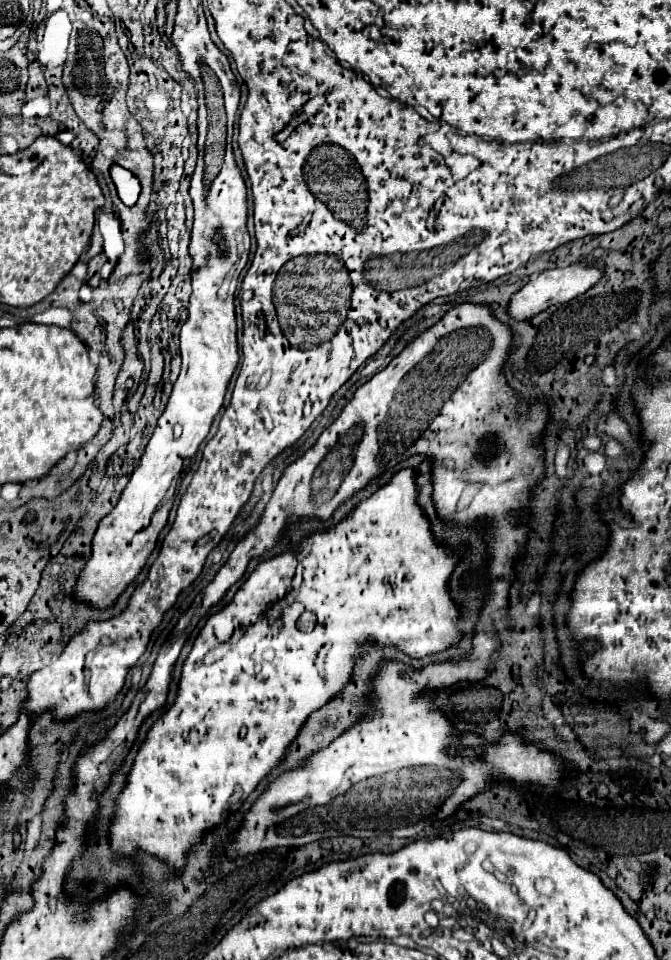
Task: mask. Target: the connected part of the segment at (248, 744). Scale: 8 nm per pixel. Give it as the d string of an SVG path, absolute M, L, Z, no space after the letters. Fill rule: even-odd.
M400 470L400 472L396 472L396 476L394 476L394 480L390 484L386 484L376 494L372 494L370 498L360 502L358 508L354 512L350 512L346 520L342 520L340 524L336 524L336 526L332 526L332 528L328 528L324 532L318 532L314 538L310 538L306 544L302 544L300 554L302 554L302 558L306 558L304 560L304 580L302 580L302 586L300 586L300 594L294 598L294 602L290 606L282 606L282 610L278 614L270 614L268 612L270 606L274 606L276 602L284 600L290 594L292 580L296 576L298 556L296 554L282 554L278 558L262 562L250 574L250 578L244 582L244 586L240 586L240 590L236 592L234 600L228 606L224 606L220 612L212 614L208 618L208 622L204 624L204 628L200 630L200 634L196 636L192 652L190 652L190 656L186 658L186 662L182 666L182 678L180 678L180 684L178 684L176 702L150 728L148 738L140 746L140 750L136 754L136 762L134 762L130 774L128 774L128 784L126 784L126 788L122 790L122 794L116 800L116 816L114 816L112 832L110 832L114 852L132 854L134 850L146 850L152 856L158 856L162 862L168 862L174 868L182 868L184 866L184 852L192 844L196 844L200 840L200 834L206 828L212 828L212 826L216 826L218 822L224 820L224 814L230 810L230 796L232 794L244 794L244 798L246 798L256 788L256 784L274 766L280 764L280 760L284 758L286 746L296 738L296 734L300 732L300 728L306 722L306 718L314 710L322 708L330 698L340 694L342 684L350 678L356 654L362 652L358 648L358 644L364 642L366 638L374 638L382 646L398 646L400 650L404 650L412 658L422 658L426 654L444 650L444 648L448 648L450 644L456 644L462 638L458 628L456 628L456 624L460 620L460 612L458 612L456 604L448 598L448 592L446 592L446 580L450 578L450 572L452 572L452 568L456 564L456 558L452 558L448 552L444 552L442 548L438 548L434 544L432 532L430 532L430 522L424 518L424 514L416 506L416 486L414 486L414 472L412 470ZM302 612L312 612L316 616L316 624L314 624L314 628L310 632L304 632L304 630L300 630L296 626L296 620L300 618ZM324 642L330 642L332 650L324 658L324 670L318 672L318 668L314 666L314 660L316 660L318 650L324 646Z

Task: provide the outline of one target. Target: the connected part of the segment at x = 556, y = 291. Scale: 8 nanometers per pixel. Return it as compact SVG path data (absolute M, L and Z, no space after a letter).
M576 262L568 268L556 268L556 270L546 270L540 276L532 278L522 290L512 294L506 312L514 322L526 322L532 320L536 314L544 312L548 306L564 304L580 294L584 294L590 286L594 286L602 276L602 266L600 264L588 264L588 262Z

